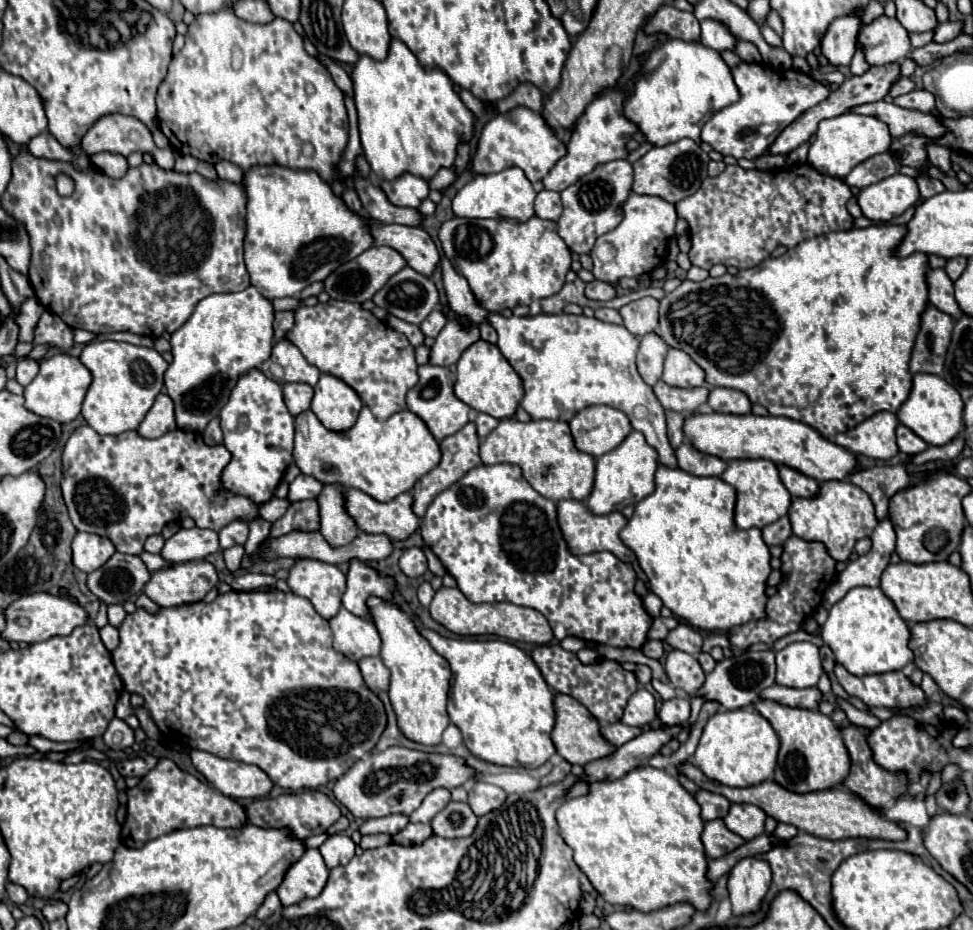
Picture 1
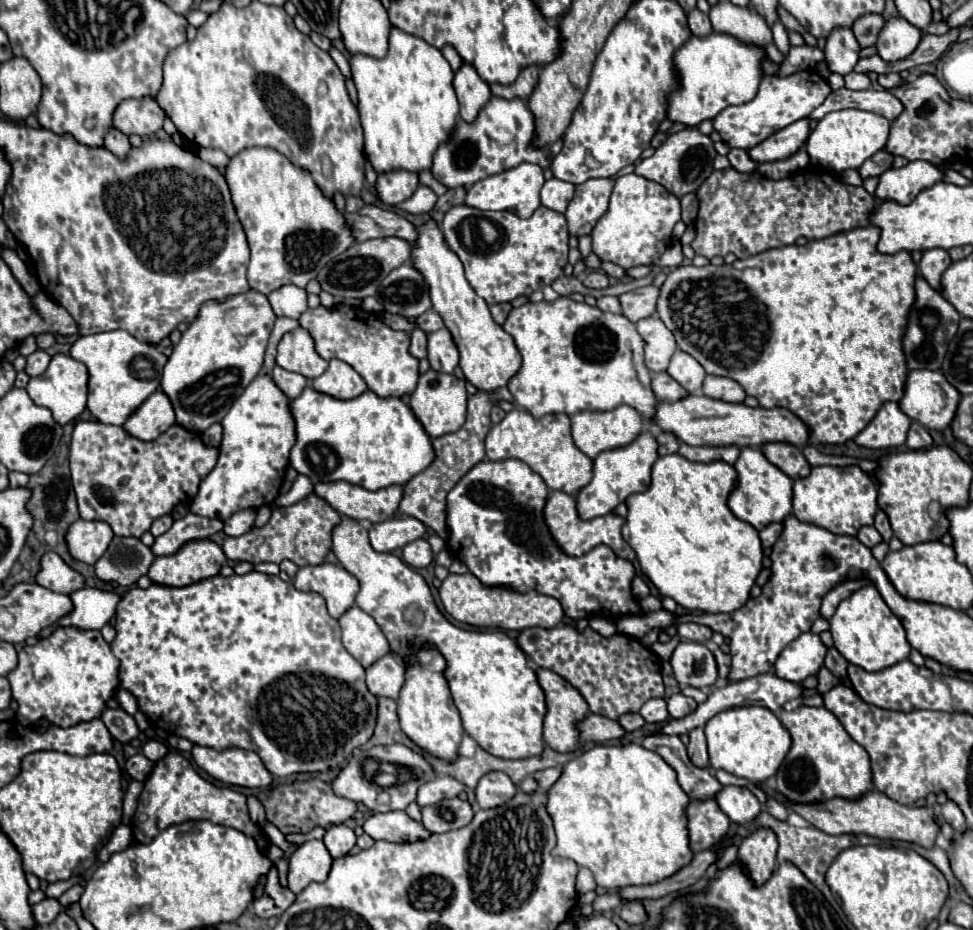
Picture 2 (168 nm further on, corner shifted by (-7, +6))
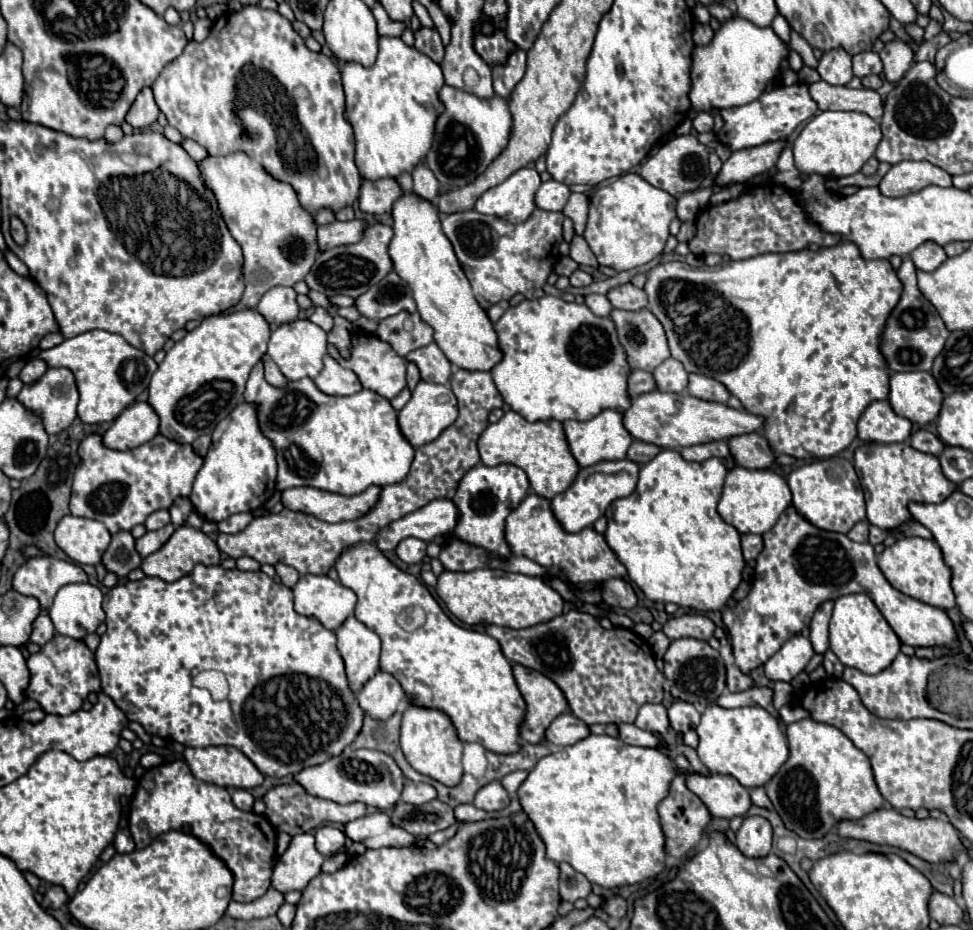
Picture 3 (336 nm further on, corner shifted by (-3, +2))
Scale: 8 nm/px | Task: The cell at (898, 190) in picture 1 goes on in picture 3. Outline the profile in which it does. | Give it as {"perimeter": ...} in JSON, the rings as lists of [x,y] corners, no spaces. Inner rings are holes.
{"perimeter":[[[901,161],[887,171],[879,189],[887,197],[903,197],[929,185],[951,187],[951,175],[929,161]]]}

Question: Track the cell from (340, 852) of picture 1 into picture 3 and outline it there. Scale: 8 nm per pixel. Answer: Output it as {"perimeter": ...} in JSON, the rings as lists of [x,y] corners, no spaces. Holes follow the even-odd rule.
{"perimeter":[[[325,825],[315,831],[315,847],[325,857],[331,857],[337,851],[341,851],[345,845],[345,839],[347,839],[345,833],[335,825]]]}

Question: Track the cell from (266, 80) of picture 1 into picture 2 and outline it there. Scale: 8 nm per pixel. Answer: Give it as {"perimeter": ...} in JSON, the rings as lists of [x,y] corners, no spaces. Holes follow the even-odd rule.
{"perimeter":[[[253,1],[249,7],[237,9],[223,3],[219,11],[211,13],[197,29],[193,41],[173,49],[163,65],[163,87],[155,99],[177,131],[199,147],[213,147],[225,151],[229,157],[249,147],[271,147],[291,159],[295,165],[307,169],[315,183],[333,197],[337,191],[359,195],[365,175],[363,129],[357,107],[351,103],[341,75],[329,53],[321,51],[307,35],[303,35],[283,7],[263,5]],[[321,157],[329,159],[331,173],[325,175]]]}

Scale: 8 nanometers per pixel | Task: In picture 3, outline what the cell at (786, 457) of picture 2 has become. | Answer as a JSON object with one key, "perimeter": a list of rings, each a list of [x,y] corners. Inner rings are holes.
{"perimeter":[[[745,433],[727,439],[731,457],[739,467],[745,469],[767,469],[775,467],[775,453],[761,433]]]}

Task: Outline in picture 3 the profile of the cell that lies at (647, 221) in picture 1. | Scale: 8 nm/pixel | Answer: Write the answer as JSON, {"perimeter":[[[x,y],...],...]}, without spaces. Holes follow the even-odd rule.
{"perimeter":[[[637,173],[621,175],[591,195],[589,221],[583,237],[601,265],[615,271],[641,267],[663,251],[669,237],[669,223],[675,219],[675,203],[675,197],[643,181]]]}

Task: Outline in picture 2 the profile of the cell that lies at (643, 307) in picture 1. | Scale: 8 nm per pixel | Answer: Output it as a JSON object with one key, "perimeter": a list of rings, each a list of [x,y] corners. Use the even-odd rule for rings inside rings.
{"perimeter":[[[655,285],[635,289],[635,291],[623,293],[623,295],[619,297],[621,307],[623,307],[623,315],[625,315],[629,321],[633,321],[633,323],[655,315],[657,299],[659,299],[659,287],[655,287]]]}

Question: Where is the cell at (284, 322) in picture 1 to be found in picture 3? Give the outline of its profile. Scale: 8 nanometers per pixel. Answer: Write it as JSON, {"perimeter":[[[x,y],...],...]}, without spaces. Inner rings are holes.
{"perimeter":[[[257,363],[243,397],[247,403],[255,403],[261,433],[275,447],[279,467],[275,481],[281,491],[309,485],[357,495],[369,485],[399,483],[409,473],[415,449],[405,441],[391,403],[369,389],[349,397],[331,397],[319,391],[309,377],[289,381],[285,389],[279,389],[263,379],[263,367]]]}

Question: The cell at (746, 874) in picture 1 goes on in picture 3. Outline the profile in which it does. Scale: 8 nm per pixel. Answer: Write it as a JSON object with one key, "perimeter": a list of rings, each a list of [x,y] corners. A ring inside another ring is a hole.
{"perimeter":[[[745,817],[735,845],[747,857],[765,857],[771,851],[771,823],[763,817]]]}

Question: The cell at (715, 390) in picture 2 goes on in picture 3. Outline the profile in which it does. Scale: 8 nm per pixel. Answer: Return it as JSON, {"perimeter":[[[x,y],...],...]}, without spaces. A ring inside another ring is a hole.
{"perimeter":[[[691,373],[691,375],[689,375],[687,391],[689,391],[693,397],[705,399],[705,401],[727,403],[727,399],[729,399],[729,391],[725,389],[725,385],[721,385],[719,381],[711,379],[711,377],[697,375],[697,373]]]}

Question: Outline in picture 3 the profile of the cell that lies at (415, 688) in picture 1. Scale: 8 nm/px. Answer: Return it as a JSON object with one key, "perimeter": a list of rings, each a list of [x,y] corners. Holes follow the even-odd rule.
{"perimeter":[[[409,703],[401,723],[401,749],[409,765],[421,775],[431,777],[433,781],[439,781],[447,787],[459,785],[463,777],[463,767],[461,767],[463,743],[459,741],[457,731],[445,713],[437,709],[423,709]]]}

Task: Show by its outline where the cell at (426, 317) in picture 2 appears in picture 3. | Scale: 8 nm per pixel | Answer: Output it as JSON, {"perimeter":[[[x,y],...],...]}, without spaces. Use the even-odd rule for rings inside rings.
{"perimeter":[[[407,311],[379,321],[373,335],[389,343],[393,351],[401,357],[433,341],[433,329],[425,321],[421,321],[417,313],[407,313]]]}

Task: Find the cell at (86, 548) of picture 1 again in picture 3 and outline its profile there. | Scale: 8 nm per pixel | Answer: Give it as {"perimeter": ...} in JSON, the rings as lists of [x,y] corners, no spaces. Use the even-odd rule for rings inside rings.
{"perimeter":[[[67,515],[55,529],[55,543],[81,565],[97,565],[111,543],[111,533],[101,521]]]}

